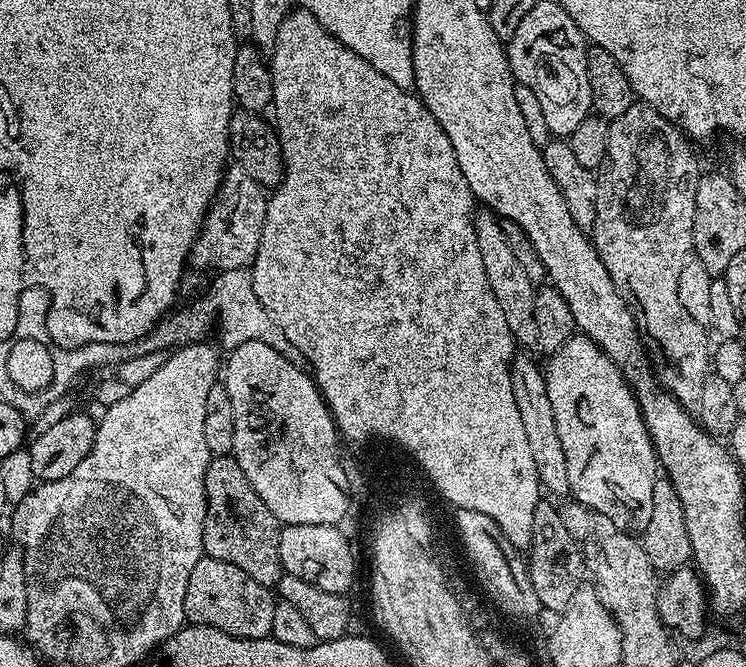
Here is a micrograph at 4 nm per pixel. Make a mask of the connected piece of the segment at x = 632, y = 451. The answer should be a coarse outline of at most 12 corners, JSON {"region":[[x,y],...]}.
{"region":[[589,336],[544,373],[575,503],[650,522],[658,461],[632,385]]}

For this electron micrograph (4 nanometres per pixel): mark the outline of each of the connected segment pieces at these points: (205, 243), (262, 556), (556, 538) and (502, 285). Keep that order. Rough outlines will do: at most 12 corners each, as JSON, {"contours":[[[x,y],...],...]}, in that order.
{"contours":[[[225,167],[192,244],[191,267],[248,268],[268,196]],[[233,455],[204,479],[205,555],[272,588],[282,527]],[[557,505],[534,510],[529,572],[541,609],[559,614],[585,581]],[[495,212],[475,213],[490,290],[524,350],[539,345],[537,285]]]}

